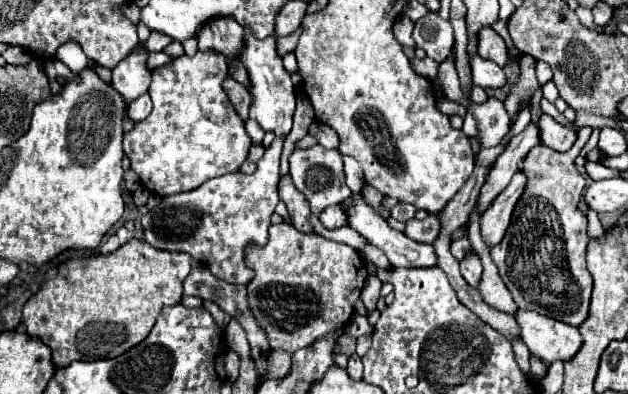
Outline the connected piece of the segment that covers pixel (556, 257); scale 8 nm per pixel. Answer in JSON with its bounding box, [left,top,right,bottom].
[491,127,593,326]

